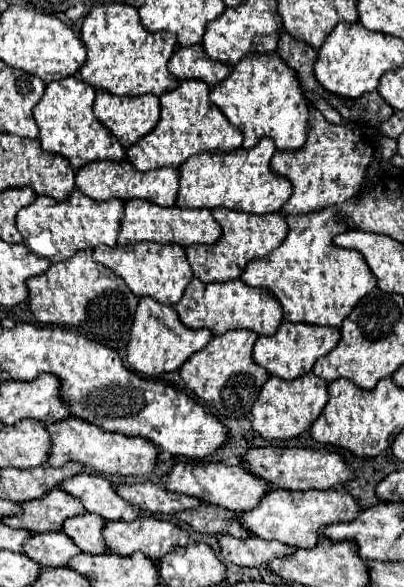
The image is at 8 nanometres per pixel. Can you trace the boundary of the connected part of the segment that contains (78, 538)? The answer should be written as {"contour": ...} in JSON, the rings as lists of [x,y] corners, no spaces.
{"contour":[[[83,513],[65,519],[61,531],[71,537],[83,553],[105,553],[107,549],[105,541],[101,541],[101,525],[105,525],[105,519],[95,513]]]}

